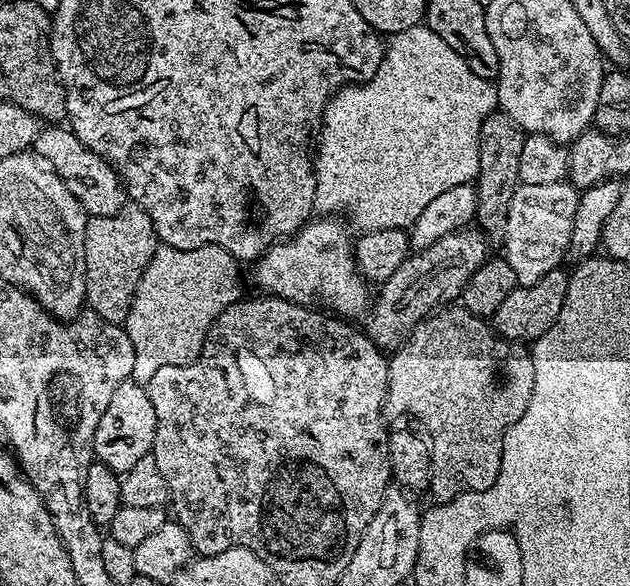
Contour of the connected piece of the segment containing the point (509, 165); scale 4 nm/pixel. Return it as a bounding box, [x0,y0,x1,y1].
[475,111,525,243]

